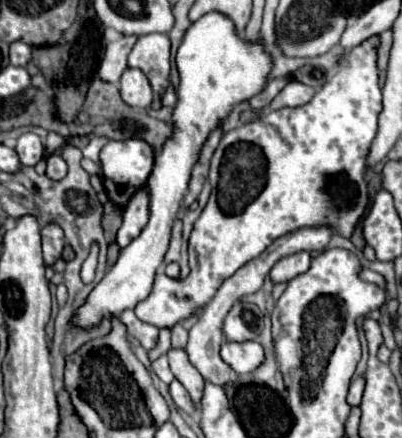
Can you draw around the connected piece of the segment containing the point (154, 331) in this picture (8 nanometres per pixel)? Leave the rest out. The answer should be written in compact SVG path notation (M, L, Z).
M123 311L121 321L125 321L125 327L127 327L127 333L131 337L135 337L145 349L151 349L155 343L157 343L157 335L159 335L159 329L149 325L149 323L143 323L143 321L131 321L131 311Z

